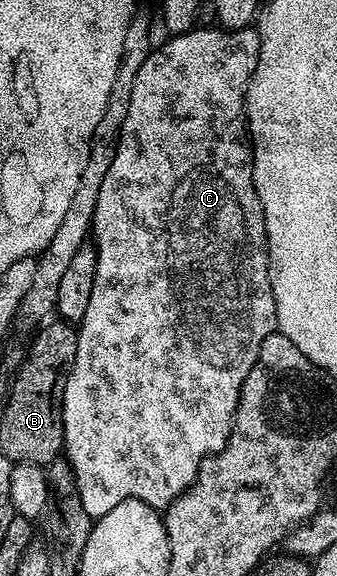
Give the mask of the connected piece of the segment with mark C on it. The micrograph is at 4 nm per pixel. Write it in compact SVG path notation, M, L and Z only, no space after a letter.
M197 26L191 32L184 32L180 36L169 35L168 41L161 48L153 47L149 56L138 70L138 76L134 78L133 90L130 91L129 110L126 111L125 121L122 122L119 140L116 144L114 160L110 165L110 170L103 179L102 188L98 193L97 208L94 210L91 228L91 239L94 241L96 249L96 273L94 274L94 290L90 293L90 302L86 309L86 318L82 318L78 325L77 354L73 364L65 379L64 398L61 402L61 422L64 423L64 445L63 455L73 470L73 476L77 482L78 494L81 495L82 505L86 508L86 513L93 518L99 518L110 514L118 502L127 500L141 500L150 507L157 510L167 509L173 504L181 494L196 481L196 472L200 468L200 463L210 454L220 452L226 446L226 442L232 433L232 421L236 418L236 407L240 401L240 387L246 382L250 370L256 367L260 347L266 337L277 331L276 327L276 307L274 306L274 294L272 292L254 292L254 274L260 268L268 268L268 235L266 234L266 222L264 221L264 211L262 210L263 200L258 198L258 190L254 186L254 174L252 173L252 146L250 143L250 133L248 130L248 112L244 109L244 103L248 100L248 83L258 66L260 57L260 33L255 27L226 29L219 26L213 28L203 28Z

